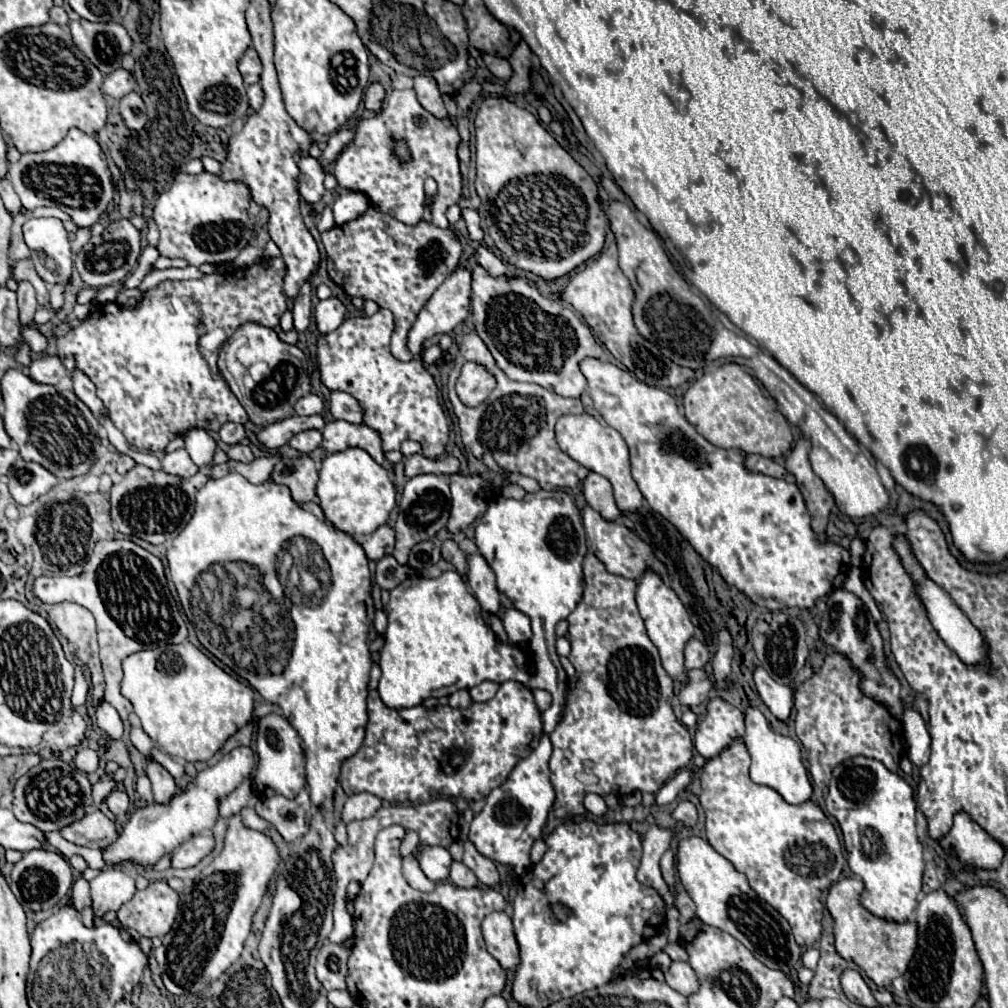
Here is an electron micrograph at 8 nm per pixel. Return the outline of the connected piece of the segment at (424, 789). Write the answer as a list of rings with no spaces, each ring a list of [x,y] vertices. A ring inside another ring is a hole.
[[[504,681],[494,699],[486,703],[472,703],[466,709],[454,709],[450,705],[436,705],[434,709],[426,709],[424,705],[388,709],[378,697],[378,691],[370,691],[366,739],[360,751],[342,763],[340,785],[346,795],[368,791],[390,803],[424,803],[436,797],[458,795],[480,801],[486,799],[492,789],[500,787],[500,783],[508,779],[512,767],[528,755],[534,733],[542,733],[542,715],[536,711],[532,691],[516,681]]]

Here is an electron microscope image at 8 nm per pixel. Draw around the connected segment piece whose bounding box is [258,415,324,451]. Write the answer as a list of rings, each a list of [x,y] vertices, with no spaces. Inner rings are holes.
[[[294,415],[294,417],[288,417],[284,421],[262,427],[258,433],[258,443],[272,451],[272,449],[280,449],[282,445],[286,445],[300,431],[322,429],[322,427],[324,427],[324,421],[320,415],[312,415],[312,417]]]

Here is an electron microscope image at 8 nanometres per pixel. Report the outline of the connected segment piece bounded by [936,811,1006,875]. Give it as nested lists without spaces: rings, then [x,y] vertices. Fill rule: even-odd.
[[[966,811],[954,815],[954,823],[948,835],[936,839],[936,845],[944,851],[950,851],[950,875],[974,873],[980,869],[994,871],[1000,867],[1006,851],[992,839],[978,823],[972,823],[972,817]]]

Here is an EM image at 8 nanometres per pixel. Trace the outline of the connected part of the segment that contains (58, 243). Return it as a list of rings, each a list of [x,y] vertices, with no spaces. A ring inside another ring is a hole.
[[[28,219],[24,241],[34,257],[36,273],[50,285],[68,285],[72,279],[72,249],[60,219]]]

